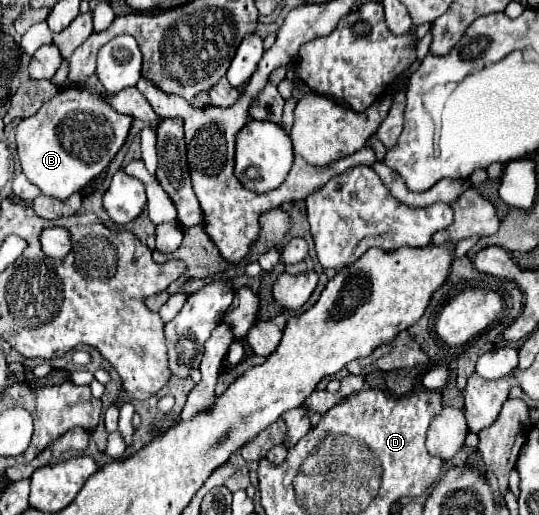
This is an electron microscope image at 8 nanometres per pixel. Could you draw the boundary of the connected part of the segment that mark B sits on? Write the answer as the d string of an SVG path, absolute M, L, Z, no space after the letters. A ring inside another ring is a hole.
M68 88L16 126L16 146L26 178L52 198L68 198L96 178L122 148L132 118L118 114L82 88Z

